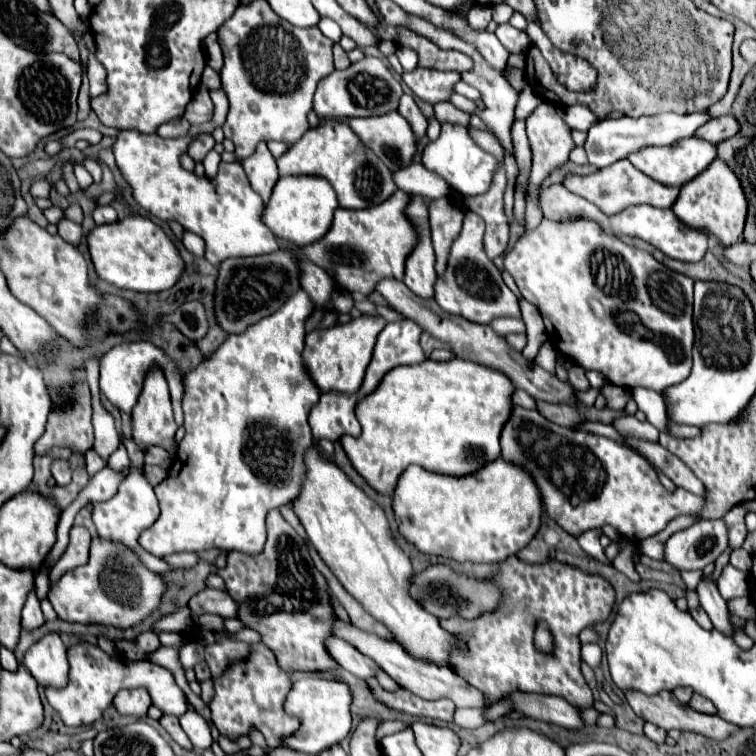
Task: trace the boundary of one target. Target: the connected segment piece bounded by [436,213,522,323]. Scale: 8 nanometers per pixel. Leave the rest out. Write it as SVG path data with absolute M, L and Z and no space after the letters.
M466 213L460 235L454 239L448 259L448 269L442 279L436 279L436 301L448 313L460 315L472 323L490 323L496 317L522 319L518 297L506 287L496 265L482 249L484 221L476 213Z

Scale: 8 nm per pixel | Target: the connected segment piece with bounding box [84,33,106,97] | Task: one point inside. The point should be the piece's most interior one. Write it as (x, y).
(96, 74)

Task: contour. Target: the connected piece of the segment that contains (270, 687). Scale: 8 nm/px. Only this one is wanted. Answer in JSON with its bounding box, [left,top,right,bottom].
[208,643,300,747]

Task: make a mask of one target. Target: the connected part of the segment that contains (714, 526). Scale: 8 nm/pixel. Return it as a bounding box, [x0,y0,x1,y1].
[664,519,728,571]

